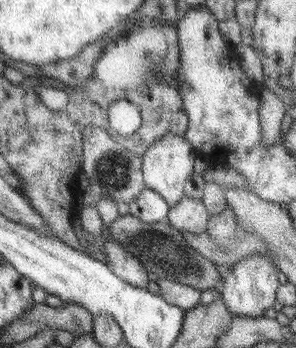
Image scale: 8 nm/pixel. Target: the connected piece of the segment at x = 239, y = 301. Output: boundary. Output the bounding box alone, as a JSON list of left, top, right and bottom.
[222,253,279,317]

